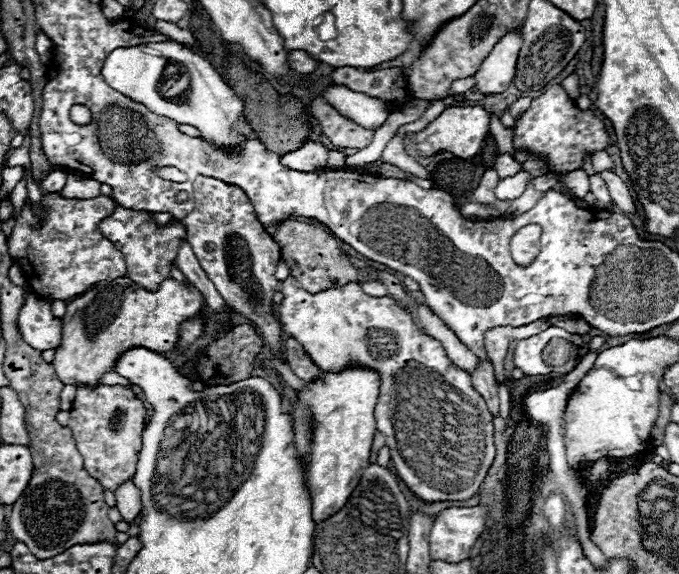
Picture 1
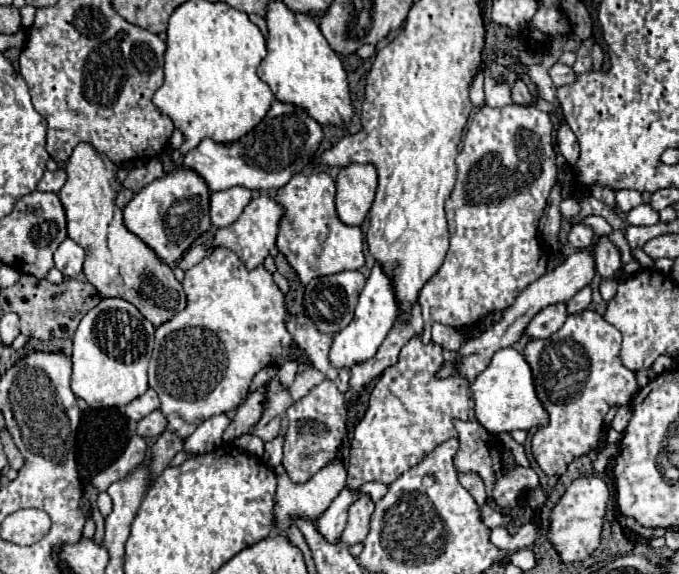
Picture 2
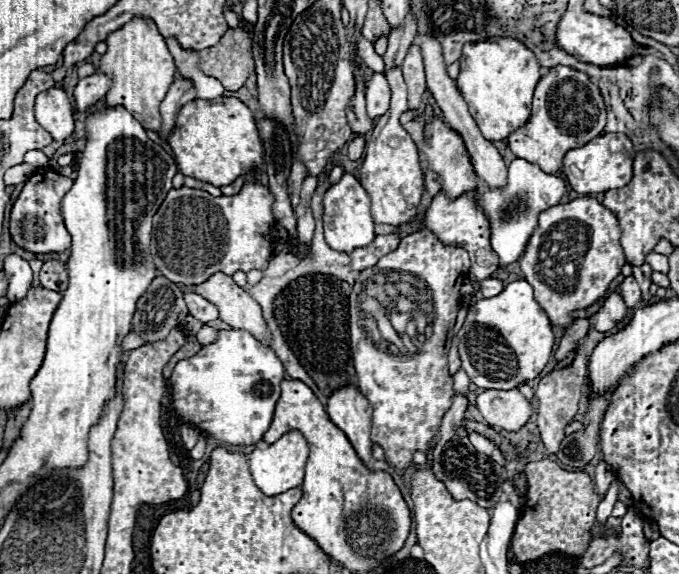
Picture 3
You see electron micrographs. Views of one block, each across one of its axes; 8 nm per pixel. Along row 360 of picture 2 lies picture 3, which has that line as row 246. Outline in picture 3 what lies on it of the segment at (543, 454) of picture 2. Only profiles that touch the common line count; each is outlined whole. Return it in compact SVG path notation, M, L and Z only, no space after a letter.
M590 196L544 210L520 258L520 268L524 278L534 286L536 300L550 316L550 322L562 330L576 320L572 316L574 310L588 308L606 294L610 282L620 274L624 264L626 254L620 246L618 220Z

